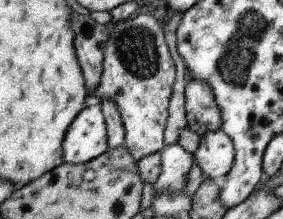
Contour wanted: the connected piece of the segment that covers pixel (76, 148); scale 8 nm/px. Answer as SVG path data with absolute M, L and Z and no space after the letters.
M101 103L84 107L68 126L63 140L63 160L86 164L109 149Z

